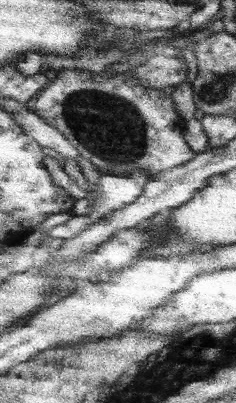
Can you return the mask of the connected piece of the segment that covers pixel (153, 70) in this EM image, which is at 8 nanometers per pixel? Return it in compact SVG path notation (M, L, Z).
M159 52L150 55L144 64L133 69L134 77L145 87L165 89L178 87L187 77L187 63L182 56L165 57Z

